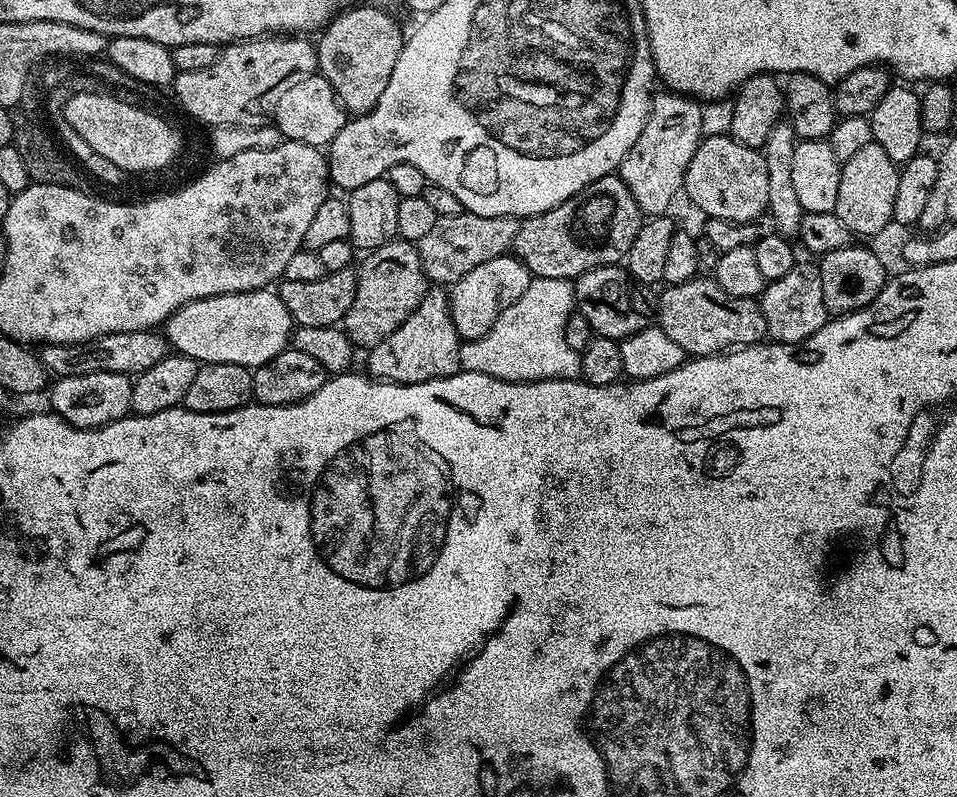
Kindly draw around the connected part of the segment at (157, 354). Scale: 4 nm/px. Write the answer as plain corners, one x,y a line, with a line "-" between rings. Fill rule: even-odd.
149,330
102,334
81,344
45,344
39,349
38,355
44,369
56,378
95,372
109,372
135,378
141,372
150,370
150,366
158,366
158,362
162,362
169,352
168,337
159,331

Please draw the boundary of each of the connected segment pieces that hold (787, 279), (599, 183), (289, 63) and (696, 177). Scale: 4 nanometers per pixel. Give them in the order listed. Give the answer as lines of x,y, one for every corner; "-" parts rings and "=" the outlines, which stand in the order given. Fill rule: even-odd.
797,262
790,274
767,281
758,299
762,318
766,318
767,339
778,344
800,344
810,338
810,334
818,334
830,319
822,298
822,274
815,263
=
616,174
603,176
566,202
554,206
554,210
546,210
537,216
521,219
518,234
514,234
512,252
532,271
533,277
572,280
584,272
607,264
619,265
627,257
630,242
634,242
634,234
638,234
641,223
640,207
638,202
634,202
634,194
630,194
626,182
622,182
=
265,34
253,40
237,40
223,45
218,62
206,66
206,70
177,72
170,92
176,95
186,115
212,128
261,128
266,123
266,116
260,103
297,74
316,71
316,45
311,39
300,34
=
731,134
703,137
688,163
682,192
692,199
694,207
705,212
705,217
735,224
759,221
759,216
765,215
770,194
764,153
738,142

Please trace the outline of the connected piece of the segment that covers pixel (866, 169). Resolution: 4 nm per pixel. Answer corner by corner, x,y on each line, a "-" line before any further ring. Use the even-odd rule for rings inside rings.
873,142
863,150
857,150
848,160
840,165
838,178
838,202
835,214
846,222
846,226
857,237
872,236
893,223
894,198
898,195
899,167

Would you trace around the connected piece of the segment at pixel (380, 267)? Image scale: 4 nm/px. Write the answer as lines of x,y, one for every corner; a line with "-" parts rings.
395,239
371,249
356,268
356,293
350,310
343,318
342,327
353,345
370,350
382,338
394,334
422,302
430,281
424,275
419,247
411,240

